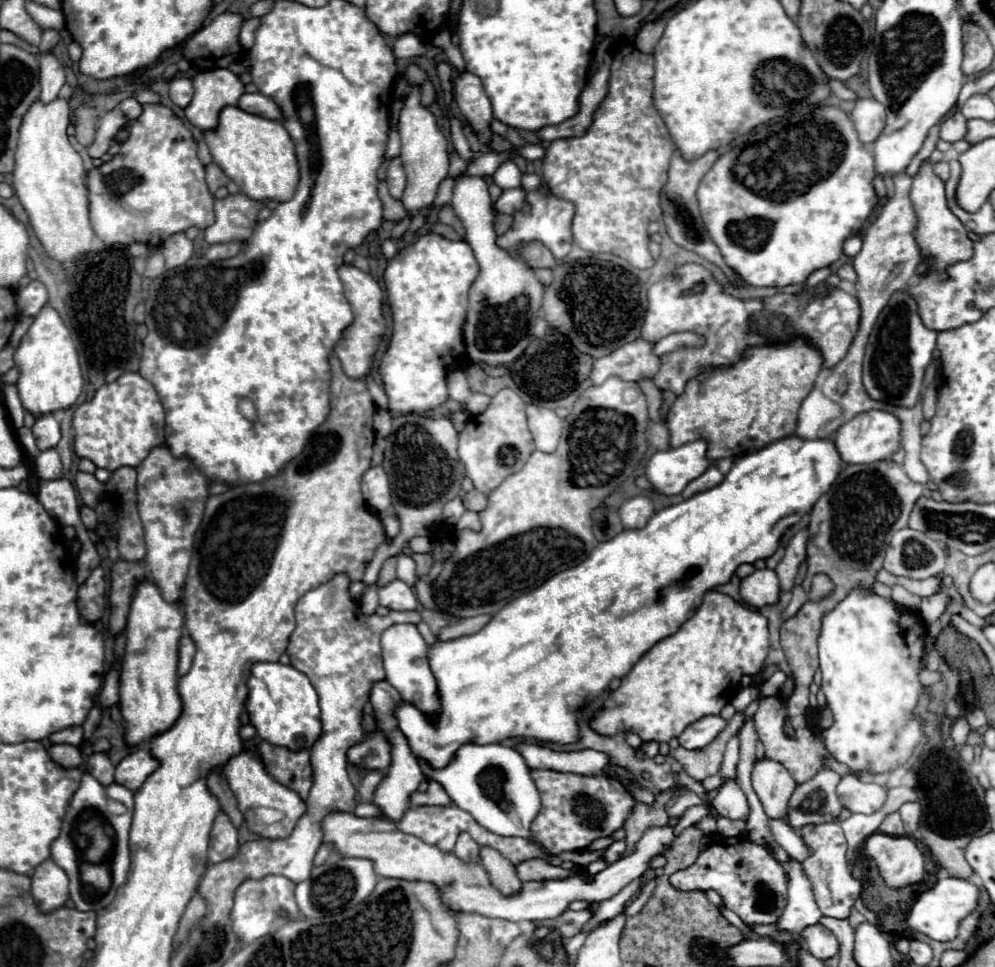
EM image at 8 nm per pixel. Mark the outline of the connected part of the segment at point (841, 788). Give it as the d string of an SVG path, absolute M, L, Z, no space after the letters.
M847 774L837 784L837 796L847 810L871 814L883 806L887 788L873 782L861 782L855 774Z

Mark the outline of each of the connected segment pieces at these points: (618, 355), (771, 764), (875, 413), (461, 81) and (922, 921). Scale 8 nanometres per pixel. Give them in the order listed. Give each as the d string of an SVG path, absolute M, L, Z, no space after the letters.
M637 338L617 348L613 354L595 360L591 380L593 384L603 384L609 376L617 376L637 382L639 378L655 376L659 366L661 362L659 356L653 354L653 344L645 342L643 338Z
M759 758L751 772L753 790L759 796L769 818L787 820L787 802L795 790L795 782L781 762Z
M871 410L857 414L853 420L845 422L833 436L833 444L845 464L871 464L889 458L897 448L899 448L899 432L901 424L893 414L881 412L881 410Z
M467 70L459 72L455 80L455 100L463 116L475 128L483 150L489 150L489 140L491 140L489 124L493 120L493 112L491 112L491 102L483 90L481 78L469 74Z
M945 876L937 880L933 888L917 894L913 906L907 912L907 924L911 930L923 932L933 940L939 940L939 942L953 940L957 936L959 922L973 912L973 908L977 906L977 900L979 900L979 888L973 882Z

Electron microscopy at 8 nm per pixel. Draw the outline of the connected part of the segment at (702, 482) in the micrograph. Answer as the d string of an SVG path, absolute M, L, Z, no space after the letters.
M709 466L699 478L695 478L693 482L689 482L689 486L685 486L681 496L683 498L691 498L693 494L697 494L701 490L709 490L709 488L717 486L721 480L723 480L723 474L717 470L717 466Z

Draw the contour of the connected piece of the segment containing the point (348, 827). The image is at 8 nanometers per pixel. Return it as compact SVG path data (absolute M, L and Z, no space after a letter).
M331 812L323 820L323 842L333 842L335 850L343 856L357 856L367 858L373 862L375 872L381 878L399 878L409 882L429 882L437 886L441 900L455 910L461 912L477 912L489 918L503 918L511 922L531 920L543 922L553 920L563 914L571 902L575 900L589 900L589 902L603 902L615 896L621 888L625 888L635 878L643 876L649 868L649 858L661 854L673 842L673 828L651 828L643 834L637 842L637 848L631 856L623 856L617 862L609 864L603 872L589 876L587 872L579 876L571 876L565 880L541 880L541 882L523 882L521 890L511 896L503 896L491 882L489 874L481 866L481 862L461 862L453 852L443 852L437 846L429 846L421 842L421 838L413 834L405 834L397 830L393 822L381 818L357 818L353 814Z

